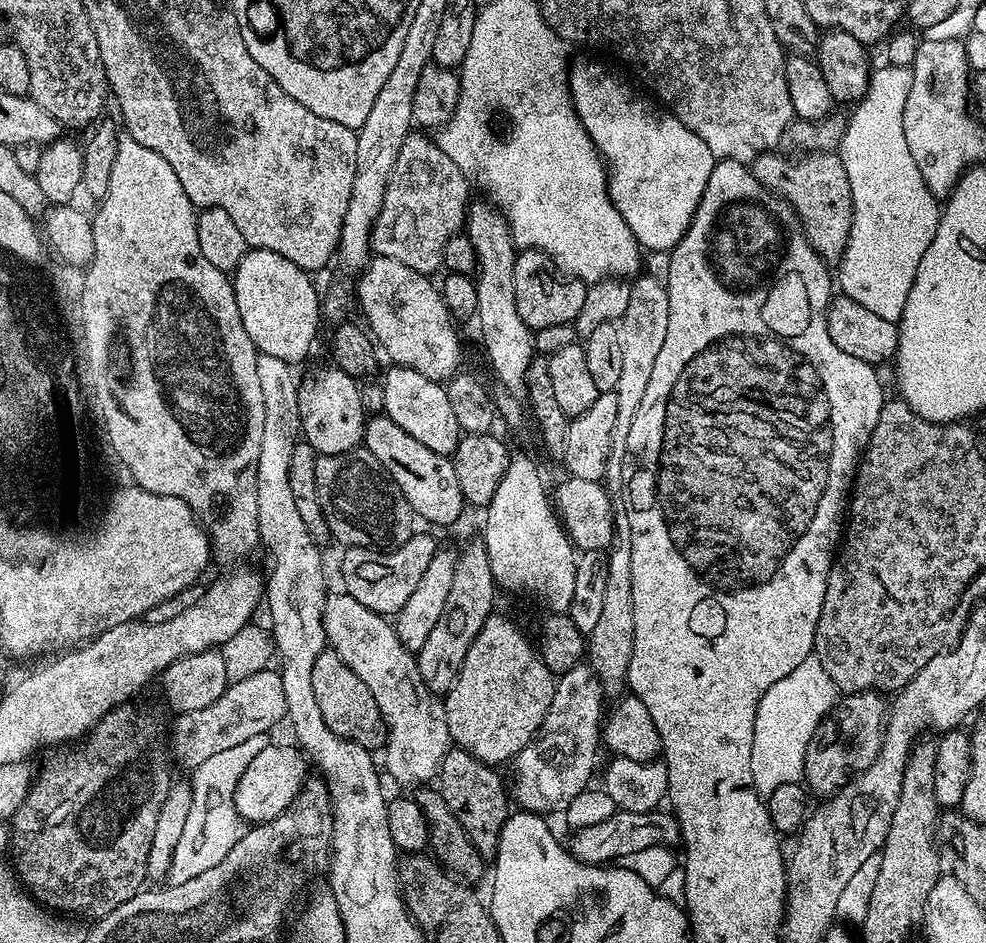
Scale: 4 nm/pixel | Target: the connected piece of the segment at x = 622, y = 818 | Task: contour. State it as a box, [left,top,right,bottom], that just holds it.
[568,810,680,865]

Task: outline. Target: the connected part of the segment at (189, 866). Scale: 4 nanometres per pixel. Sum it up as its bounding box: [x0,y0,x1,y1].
[169,736,266,883]

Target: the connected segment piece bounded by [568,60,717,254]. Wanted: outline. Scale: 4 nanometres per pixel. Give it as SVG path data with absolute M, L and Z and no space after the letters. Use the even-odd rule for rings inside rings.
M580 60L577 64L575 61L568 73L568 92L572 95L572 105L576 111L576 116L582 122L586 134L590 134L596 149L600 151L600 157L604 159L604 166L608 169L608 193L618 210L618 214L622 214L622 218L626 218L626 226L630 226L630 230L636 241L640 243L641 249L648 251L649 248L652 252L671 253L672 249L676 247L676 243L686 234L686 230L698 210L698 202L702 202L706 182L710 182L710 174L717 162L716 155L710 150L710 146L706 146L706 142L702 142L702 138L698 138L698 134L694 134L694 130L682 126L682 122L678 122L678 118L671 110L661 106L655 99L649 98L643 91L640 91L641 93L635 92L618 73L611 72L600 60Z

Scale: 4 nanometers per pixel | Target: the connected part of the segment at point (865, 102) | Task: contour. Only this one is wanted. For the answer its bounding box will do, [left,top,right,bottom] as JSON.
[838,62,942,322]

